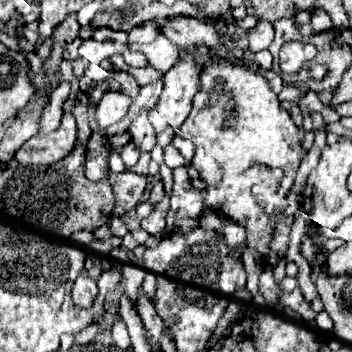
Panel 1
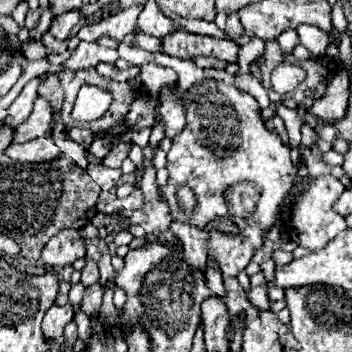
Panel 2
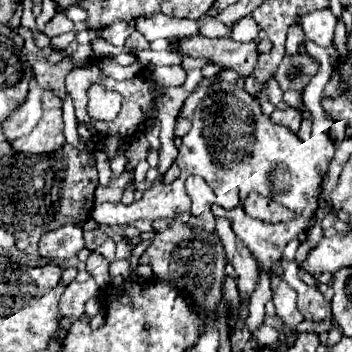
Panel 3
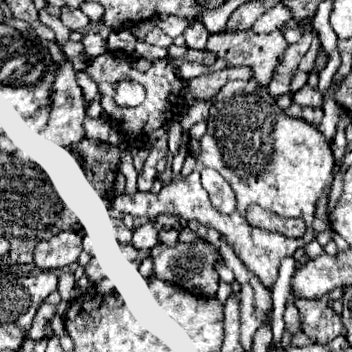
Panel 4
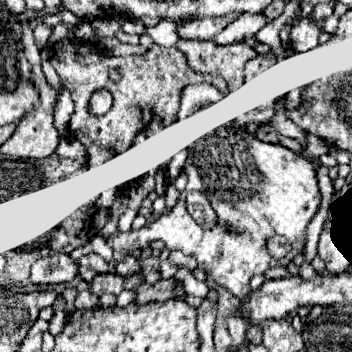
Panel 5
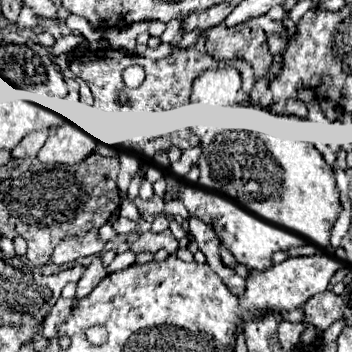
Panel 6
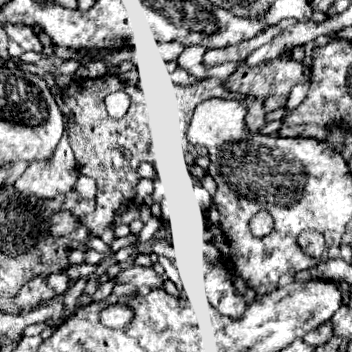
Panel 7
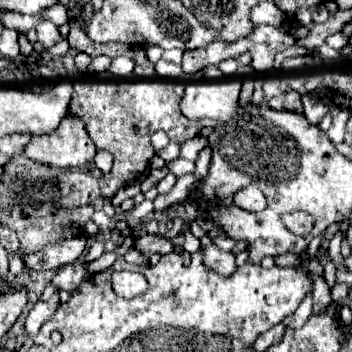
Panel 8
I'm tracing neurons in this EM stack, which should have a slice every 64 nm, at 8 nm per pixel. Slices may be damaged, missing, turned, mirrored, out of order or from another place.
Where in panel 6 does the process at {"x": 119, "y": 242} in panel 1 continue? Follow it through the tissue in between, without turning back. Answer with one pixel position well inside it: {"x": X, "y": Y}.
{"x": 75, "y": 248}

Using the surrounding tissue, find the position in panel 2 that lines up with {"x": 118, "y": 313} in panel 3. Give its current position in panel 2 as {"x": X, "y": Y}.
{"x": 93, "y": 336}

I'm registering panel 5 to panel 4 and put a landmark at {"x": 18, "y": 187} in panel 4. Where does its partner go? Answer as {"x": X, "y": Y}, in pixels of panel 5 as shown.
{"x": 0, "y": 172}

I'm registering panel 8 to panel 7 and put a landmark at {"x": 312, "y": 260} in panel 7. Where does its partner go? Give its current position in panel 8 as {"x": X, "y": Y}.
{"x": 298, "y": 242}

